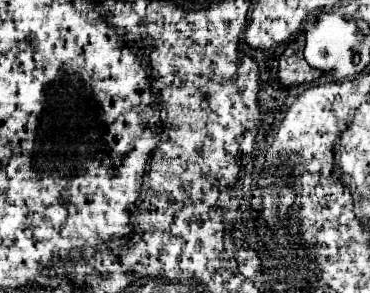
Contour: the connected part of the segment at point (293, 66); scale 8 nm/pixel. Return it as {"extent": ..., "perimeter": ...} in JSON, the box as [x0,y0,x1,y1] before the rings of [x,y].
{"extent":[280,34,322,86],"perimeter":[[[300,34],[296,40],[292,40],[288,44],[288,48],[284,50],[282,58],[280,58],[280,82],[284,86],[292,86],[292,84],[302,84],[302,82],[312,82],[316,78],[322,76],[322,72],[310,68],[310,64],[304,60],[304,36]]]}

